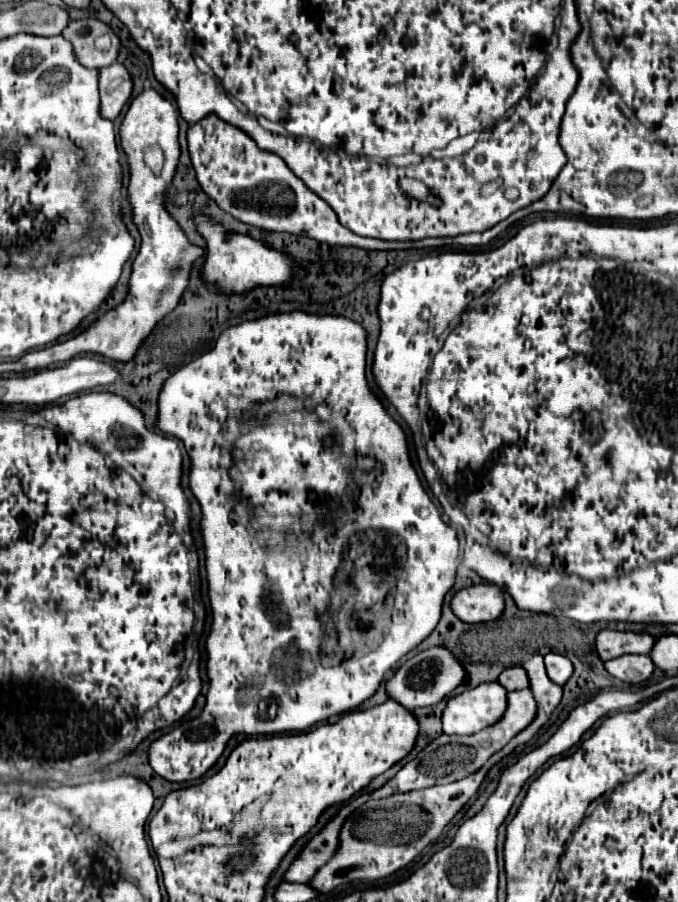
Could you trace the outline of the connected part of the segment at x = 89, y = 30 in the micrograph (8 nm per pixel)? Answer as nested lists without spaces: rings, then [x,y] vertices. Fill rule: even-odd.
[[[94,17],[70,21],[62,31],[62,37],[72,43],[78,63],[88,69],[102,69],[116,61],[120,41],[106,23]],[[96,43],[106,43],[106,49],[98,49]]]

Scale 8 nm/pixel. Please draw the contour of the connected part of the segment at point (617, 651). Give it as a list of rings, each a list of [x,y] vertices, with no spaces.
[[[604,629],[596,635],[596,653],[602,661],[614,659],[626,653],[648,653],[652,649],[656,637],[648,633],[632,633],[632,631],[610,631]]]

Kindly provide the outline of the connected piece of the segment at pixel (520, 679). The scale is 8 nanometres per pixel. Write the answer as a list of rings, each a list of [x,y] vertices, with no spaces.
[[[508,667],[500,673],[498,683],[506,689],[506,691],[518,691],[518,689],[526,689],[528,687],[528,679],[526,679],[526,671],[522,667]]]

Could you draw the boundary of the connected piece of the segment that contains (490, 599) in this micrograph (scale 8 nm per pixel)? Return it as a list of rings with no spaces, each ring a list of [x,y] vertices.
[[[496,585],[464,587],[452,597],[450,609],[464,623],[494,621],[504,611],[502,589]]]

